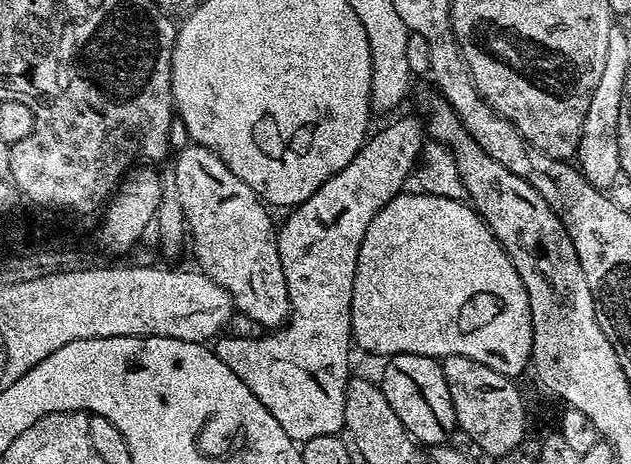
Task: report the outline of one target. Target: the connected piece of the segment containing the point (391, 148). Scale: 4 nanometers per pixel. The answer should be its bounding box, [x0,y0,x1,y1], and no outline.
[214,118,426,444]

